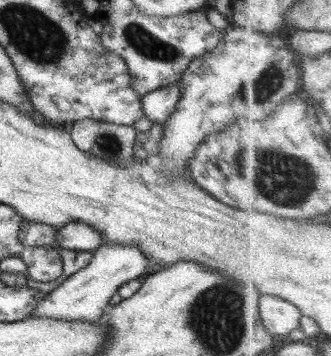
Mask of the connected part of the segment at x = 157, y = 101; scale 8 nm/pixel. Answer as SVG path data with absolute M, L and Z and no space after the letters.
M176 84L142 95L144 117L153 123L164 124L170 114L175 112L175 105L178 103L179 97L180 87Z

